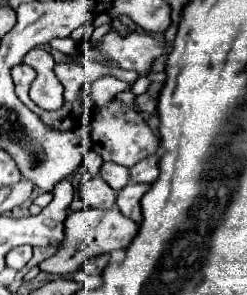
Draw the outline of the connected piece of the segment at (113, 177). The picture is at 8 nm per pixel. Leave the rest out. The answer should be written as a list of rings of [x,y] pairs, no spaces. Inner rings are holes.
[[[104,162],[102,168],[100,168],[100,178],[106,180],[106,184],[114,190],[120,190],[124,188],[128,182],[130,182],[130,174],[128,174],[128,168],[124,166],[118,166],[114,162]]]

